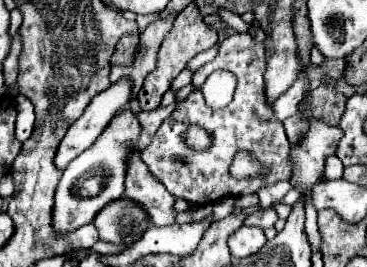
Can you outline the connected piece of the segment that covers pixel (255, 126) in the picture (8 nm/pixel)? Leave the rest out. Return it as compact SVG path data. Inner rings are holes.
M234 34L234 36L228 36L220 44L220 52L212 62L196 70L192 78L196 90L162 122L152 144L144 148L144 152L140 152L140 158L144 158L150 174L160 178L160 184L164 184L164 188L170 194L184 198L190 204L206 206L226 196L256 194L261 187L276 184L280 180L290 180L292 176L290 158L288 158L290 142L286 138L284 126L280 124L276 116L272 116L272 106L264 98L264 66L266 66L264 44L256 42L248 34ZM214 70L230 70L238 78L234 100L226 108L220 108L220 110L210 108L204 102L204 96L200 92L200 86L206 82L206 78ZM188 124L200 124L214 136L214 144L210 150L192 152L182 144L180 134L186 130ZM238 150L250 150L258 160L266 162L270 168L268 176L265 179L234 180L230 178L228 166Z

